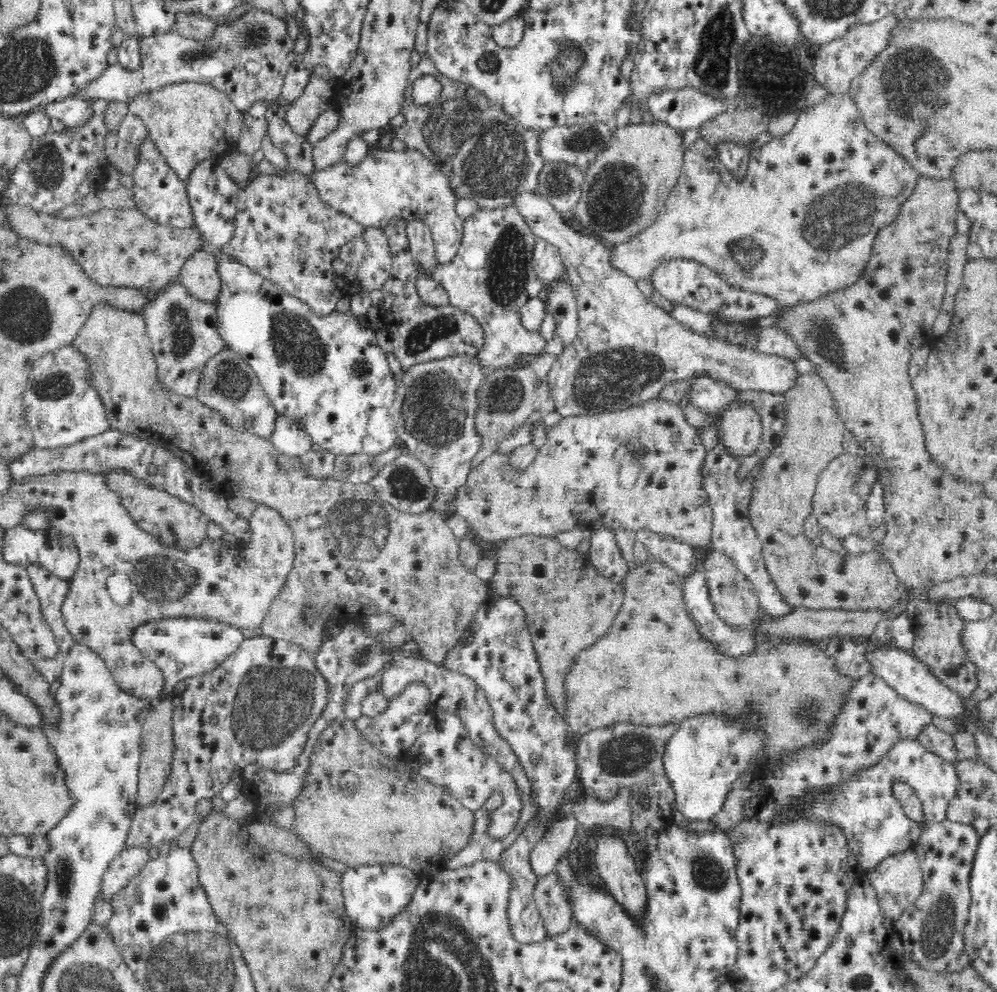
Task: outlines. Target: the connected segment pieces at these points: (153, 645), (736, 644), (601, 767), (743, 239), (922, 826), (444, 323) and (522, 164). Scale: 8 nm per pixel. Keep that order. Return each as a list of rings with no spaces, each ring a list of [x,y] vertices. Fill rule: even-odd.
[[[192,617],[165,618],[150,621],[135,629],[133,642],[140,653],[148,657],[162,671],[163,687],[160,698],[170,696],[176,686],[190,677],[212,672],[244,641],[242,630],[220,621]]]
[[[708,545],[706,547],[694,547],[694,551],[696,551],[697,554],[697,562],[695,563],[697,564],[697,572],[692,577],[683,579],[684,601],[686,601],[688,605],[690,616],[695,620],[701,636],[712,643],[718,651],[728,656],[748,655],[754,652],[756,645],[751,637],[752,634],[748,630],[730,628],[715,611],[715,606],[713,605],[708,587],[705,583],[704,570],[702,570],[702,560],[704,560],[707,550]]]
[[[674,723],[657,726],[645,724],[612,724],[583,734],[577,741],[575,760],[582,784],[596,794],[596,798],[608,800],[624,785],[635,787],[635,798],[630,802],[631,825],[644,833],[646,828],[659,831],[673,822],[677,810],[673,788],[665,776],[663,767],[664,747],[676,731]]]
[[[848,93],[828,95],[819,102],[814,102],[814,105],[808,106],[806,110],[797,112],[794,126],[785,135],[773,137],[770,141],[760,144],[758,149],[756,149],[756,146],[752,146],[750,154],[748,154],[747,171],[742,178],[736,177],[732,171],[722,166],[722,163],[718,162],[717,158],[714,158],[714,162],[710,160],[710,164],[712,164],[712,172],[710,172],[712,180],[708,182],[709,146],[703,137],[699,137],[698,140],[688,146],[686,152],[684,152],[684,162],[680,176],[677,178],[678,182],[672,187],[664,206],[660,208],[654,224],[645,228],[639,235],[634,236],[630,242],[609,247],[612,261],[614,261],[616,267],[624,271],[628,276],[636,280],[650,279],[651,274],[659,264],[667,260],[685,258],[694,260],[716,271],[716,274],[722,277],[722,280],[728,281],[728,284],[736,288],[768,296],[776,300],[777,304],[780,305],[793,305],[800,301],[816,300],[827,292],[844,287],[846,284],[852,284],[857,279],[871,251],[873,235],[876,234],[881,225],[884,225],[885,222],[888,222],[894,216],[894,213],[900,208],[900,203],[903,203],[909,193],[912,192],[919,176],[904,161],[904,158],[896,155],[896,152],[893,152],[880,138],[874,136],[865,127],[859,110]]]
[[[896,783],[894,787],[906,816],[919,826],[914,851],[924,877],[924,888],[920,896],[897,918],[894,937],[902,947],[902,958],[920,961],[924,967],[936,969],[937,972],[958,972],[969,962],[964,948],[964,928],[971,903],[970,871],[980,836],[972,825],[946,818],[928,820],[922,801],[912,788],[904,783]]]
[[[392,217],[382,228],[392,249],[393,269],[381,288],[383,297],[379,314],[382,326],[386,328],[392,341],[392,352],[400,362],[401,370],[406,371],[412,365],[447,356],[478,354],[485,338],[482,325],[476,318],[450,304],[428,305],[419,296],[416,283],[422,270],[409,248],[407,222],[405,217]]]
[[[428,53],[421,55],[421,60],[414,68],[411,68],[411,73],[408,85],[411,86],[412,82],[420,78],[422,74],[434,74],[442,81],[443,92],[439,104],[417,106],[419,114],[412,114],[412,98],[408,98],[402,106],[405,122],[402,126],[392,130],[392,133],[405,142],[407,149],[419,151],[438,168],[448,179],[457,199],[473,200],[478,204],[478,209],[494,209],[512,205],[514,200],[524,193],[540,194],[539,174],[546,162],[541,154],[540,146],[542,129],[536,131],[524,127],[518,119],[508,114],[478,89],[468,84],[453,82],[444,74],[439,74]]]

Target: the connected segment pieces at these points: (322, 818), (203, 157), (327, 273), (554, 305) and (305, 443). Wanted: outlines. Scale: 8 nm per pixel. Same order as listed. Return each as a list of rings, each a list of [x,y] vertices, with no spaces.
[[[345,718],[340,722],[334,722],[328,725],[328,728],[320,734],[318,746],[312,752],[307,777],[304,780],[302,792],[291,803],[296,813],[296,825],[292,830],[313,852],[318,852],[328,858],[343,862],[348,867],[358,868],[362,866],[394,864],[412,870],[418,876],[433,873],[438,869],[447,868],[446,864],[454,859],[458,852],[462,852],[464,848],[468,847],[468,844],[472,842],[472,836],[475,835],[476,817],[472,809],[468,809],[468,807],[462,805],[458,799],[450,796],[439,785],[414,776],[407,761],[404,759],[392,759],[380,753],[374,745],[361,737],[361,734],[353,727],[353,721],[350,719]]]
[[[182,82],[180,84],[168,84],[168,86],[164,86],[162,89],[157,89],[156,91],[150,91],[145,93],[144,95],[139,95],[136,99],[134,99],[129,104],[129,111],[132,114],[136,114],[136,116],[140,116],[140,118],[144,121],[144,124],[147,128],[147,138],[154,143],[156,149],[158,149],[158,153],[160,153],[160,157],[167,162],[168,166],[183,180],[186,180],[186,177],[190,174],[190,171],[196,166],[198,161],[214,160],[222,154],[222,152],[228,152],[228,148],[231,148],[234,142],[238,142],[238,136],[240,136],[240,130],[242,130],[242,121],[243,113],[230,98],[220,89],[215,88],[214,86],[208,85],[202,82]]]
[[[266,131],[261,142],[265,159],[276,168],[274,174],[254,173],[249,181],[242,185],[237,198],[237,213],[235,214],[235,229],[232,238],[222,246],[221,252],[250,266],[253,271],[264,276],[272,284],[284,288],[288,294],[296,296],[312,308],[317,316],[330,315],[336,304],[344,296],[350,294],[354,276],[348,271],[346,265],[346,252],[344,252],[344,273],[340,277],[332,268],[332,261],[338,257],[338,250],[354,239],[363,235],[366,227],[338,211],[331,209],[321,198],[310,175],[298,174],[288,169],[288,160],[273,137]]]
[[[559,281],[547,286],[547,312],[552,314],[555,322],[556,334],[566,346],[578,336],[579,312],[576,297],[571,286],[565,281]]]
[[[278,415],[275,420],[275,431],[270,440],[276,446],[276,450],[290,457],[299,457],[312,448],[312,437],[295,426],[288,417]]]

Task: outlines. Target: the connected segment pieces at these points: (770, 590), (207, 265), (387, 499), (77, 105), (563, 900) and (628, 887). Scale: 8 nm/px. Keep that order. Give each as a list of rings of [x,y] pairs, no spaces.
[[[710,411],[708,420],[710,426],[697,428],[701,443],[705,446],[706,456],[702,469],[703,489],[709,498],[708,504],[713,511],[713,534],[711,537],[711,546],[726,553],[750,582],[754,585],[759,598],[759,605],[768,614],[772,620],[784,618],[794,612],[794,606],[784,599],[784,595],[778,589],[778,585],[772,576],[768,573],[762,545],[752,524],[749,523],[748,504],[750,504],[750,489],[753,474],[757,467],[750,470],[745,481],[740,481],[736,475],[740,462],[732,458],[724,446],[720,445],[720,423],[722,422],[724,411]]]
[[[196,252],[184,264],[177,281],[186,288],[190,296],[212,304],[217,304],[224,282],[218,273],[217,253]]]
[[[404,451],[398,459],[386,463],[366,483],[379,498],[379,502],[387,503],[394,510],[410,514],[429,510],[433,502],[437,500],[436,490],[431,485],[427,468],[407,451]]]
[[[79,94],[43,103],[39,110],[45,110],[49,118],[57,118],[68,127],[81,125],[89,117],[87,101]]]
[[[554,872],[540,877],[538,886],[533,892],[536,906],[542,915],[547,938],[556,938],[568,932],[572,927],[573,918],[569,902],[563,893],[563,886]]]
[[[602,835],[594,838],[596,870],[602,880],[606,882],[608,892],[616,899],[616,902],[624,909],[624,912],[637,924],[643,924],[646,916],[647,892],[644,880],[636,871],[636,862],[632,858],[626,843],[620,835]]]

